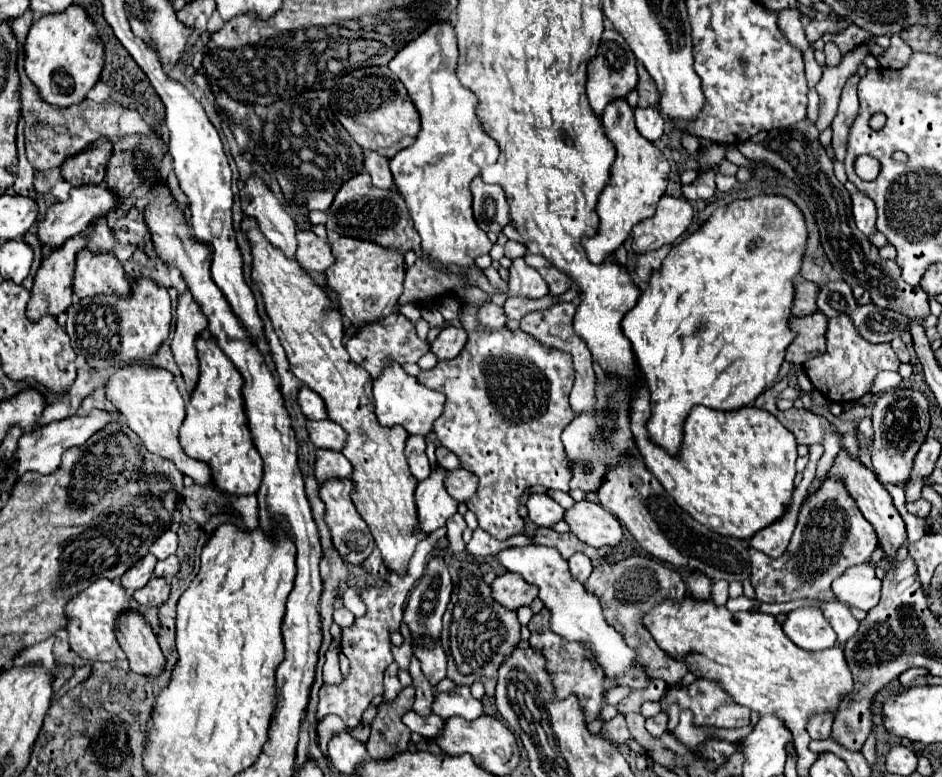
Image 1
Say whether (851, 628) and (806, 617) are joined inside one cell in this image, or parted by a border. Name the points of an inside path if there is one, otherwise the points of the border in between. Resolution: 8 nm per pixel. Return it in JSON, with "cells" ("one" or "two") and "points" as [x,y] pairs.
{"cells":"two","points":[[809,605],[822,609],[824,618],[826,618],[837,634],[837,645]]}

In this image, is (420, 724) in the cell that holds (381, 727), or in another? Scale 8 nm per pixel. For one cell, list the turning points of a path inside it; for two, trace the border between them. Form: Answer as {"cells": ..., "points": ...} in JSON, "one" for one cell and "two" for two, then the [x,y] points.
{"cells":"two","points":[[413,710],[410,710],[408,713],[405,713],[402,718],[404,724],[406,724],[406,726],[413,732]]}

